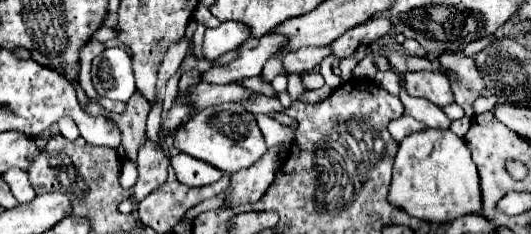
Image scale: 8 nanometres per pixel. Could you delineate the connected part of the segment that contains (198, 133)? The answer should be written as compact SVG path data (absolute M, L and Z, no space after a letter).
M225 102L193 114L185 124L177 128L177 132L173 134L173 142L179 152L185 152L229 174L235 174L241 168L249 168L267 152L255 116L247 114L247 110L235 102Z

